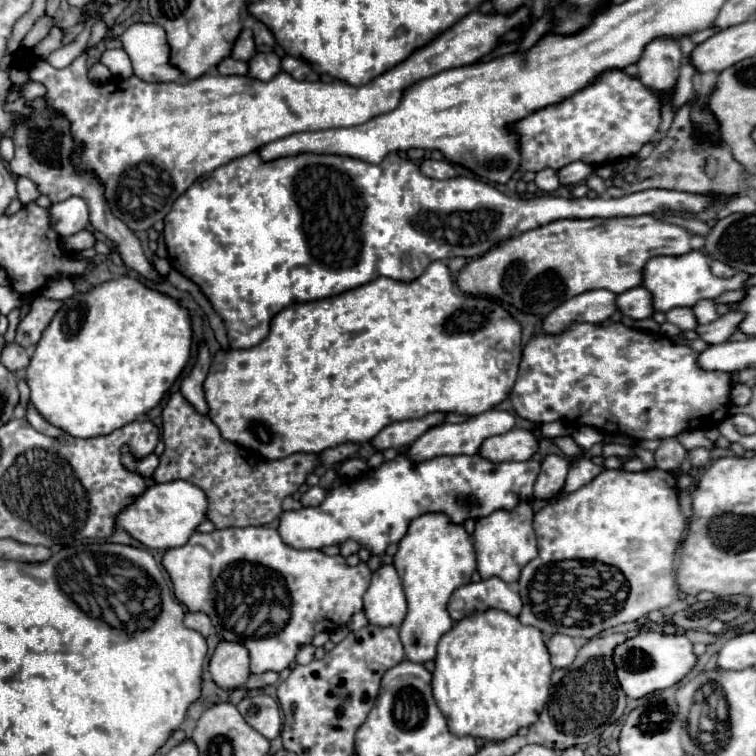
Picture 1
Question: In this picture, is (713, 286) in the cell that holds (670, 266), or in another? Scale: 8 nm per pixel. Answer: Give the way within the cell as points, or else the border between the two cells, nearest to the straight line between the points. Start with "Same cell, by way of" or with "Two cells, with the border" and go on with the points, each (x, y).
Same cell, by way of (700, 272)

